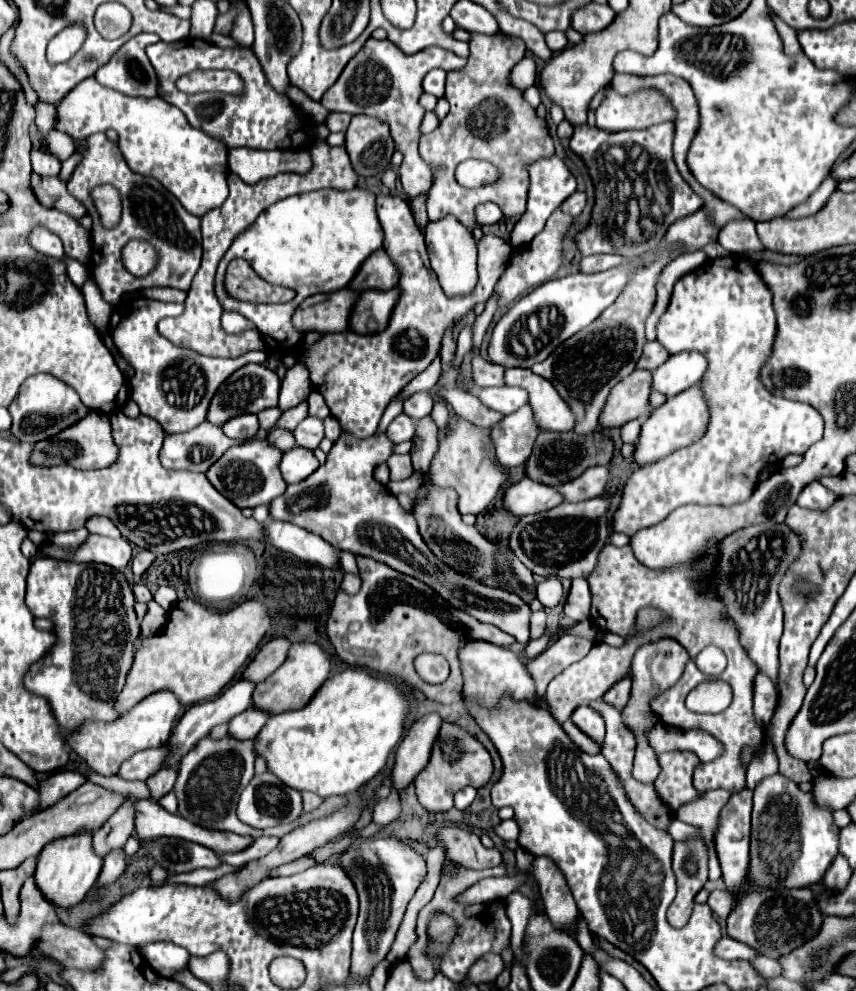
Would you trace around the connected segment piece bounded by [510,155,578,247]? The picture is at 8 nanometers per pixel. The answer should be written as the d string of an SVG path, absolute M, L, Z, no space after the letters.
M558 155L542 157L538 161L532 161L526 169L530 173L528 207L526 207L526 213L514 225L514 231L512 231L512 237L510 237L510 243L514 247L520 247L520 245L526 245L528 241L532 241L532 237L536 233L540 233L540 229L544 229L544 221L552 215L552 209L560 207L576 191L576 187L578 187L574 175L570 173L570 169L566 167L566 163Z

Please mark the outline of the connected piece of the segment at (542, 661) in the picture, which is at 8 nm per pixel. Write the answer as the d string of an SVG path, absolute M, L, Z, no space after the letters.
M564 635L564 639L558 639L556 643L552 643L542 655L529 660L528 671L532 673L532 677L536 681L536 691L540 695L544 695L548 683L556 675L560 675L566 667L570 667L572 663L586 657L586 653L592 649L592 645L594 645L594 641L590 641L586 637Z

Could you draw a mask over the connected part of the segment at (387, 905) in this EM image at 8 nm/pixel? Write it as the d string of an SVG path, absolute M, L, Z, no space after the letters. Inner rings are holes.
M372 837L360 845L350 845L338 855L338 865L346 871L354 883L360 899L360 915L354 929L352 967L354 975L370 975L376 963L380 963L396 937L404 911L420 883L426 879L426 855L406 841L396 837Z

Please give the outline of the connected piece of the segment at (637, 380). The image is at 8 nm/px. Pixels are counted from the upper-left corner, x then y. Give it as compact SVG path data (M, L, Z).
M636 369L624 381L620 381L620 385L616 385L616 389L612 389L612 393L608 395L604 413L600 415L600 425L604 429L622 427L632 419L646 417L650 413L650 393L652 371Z

